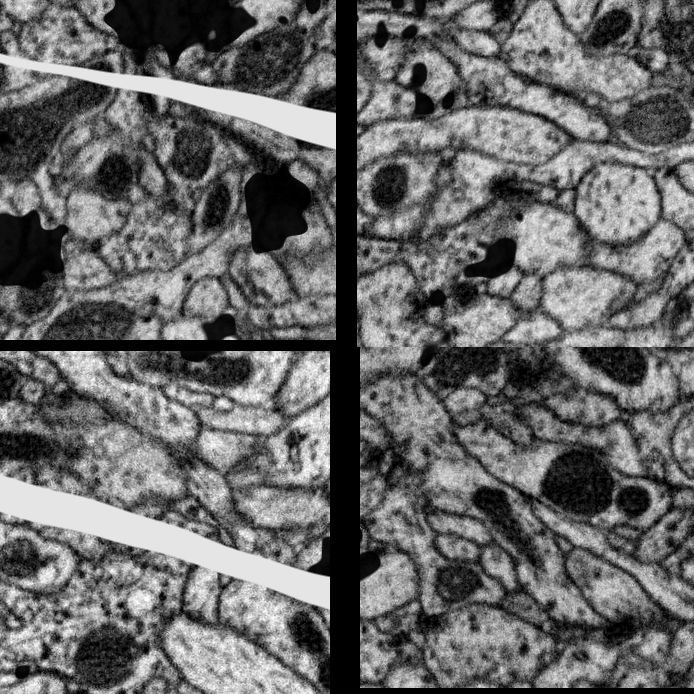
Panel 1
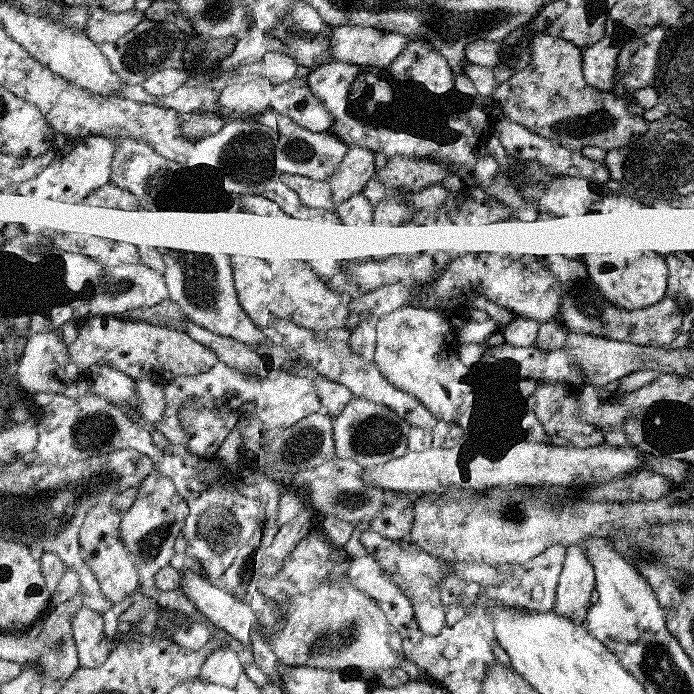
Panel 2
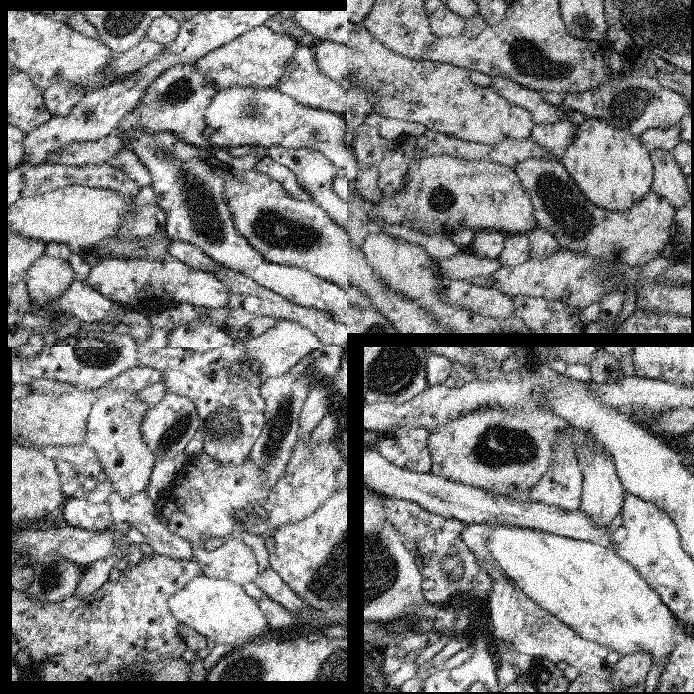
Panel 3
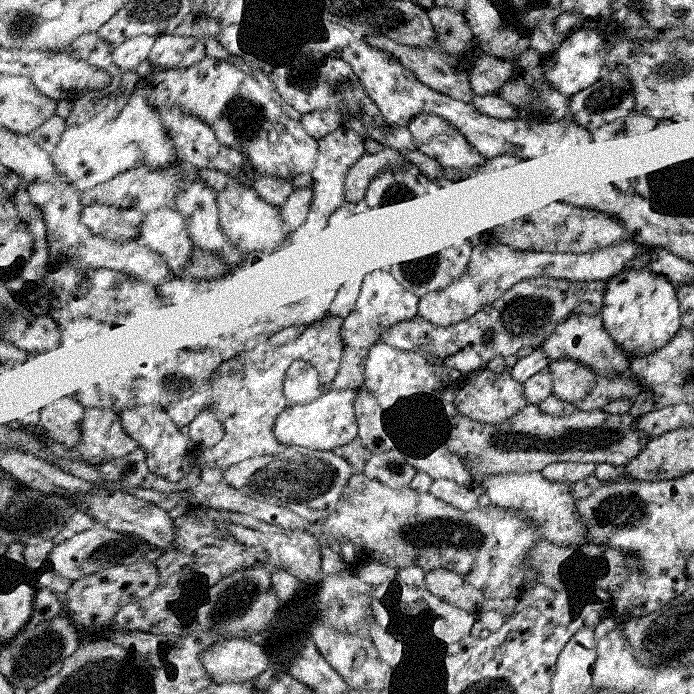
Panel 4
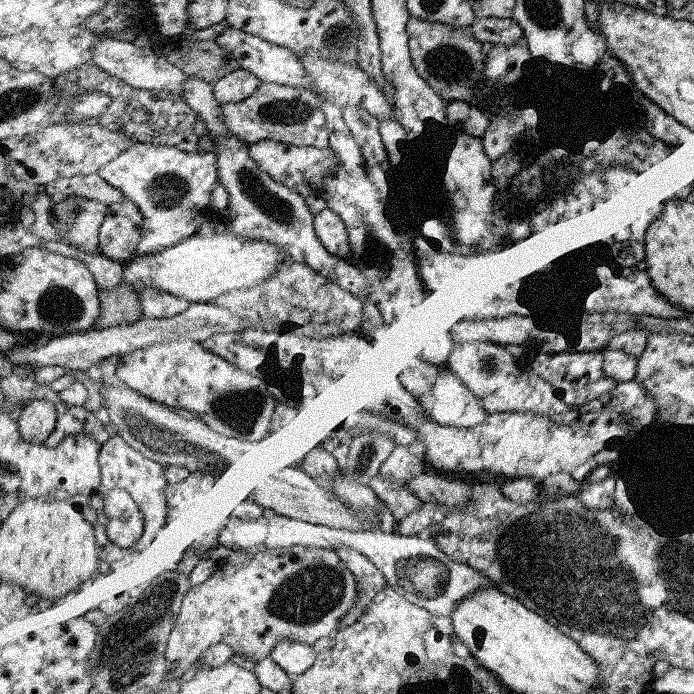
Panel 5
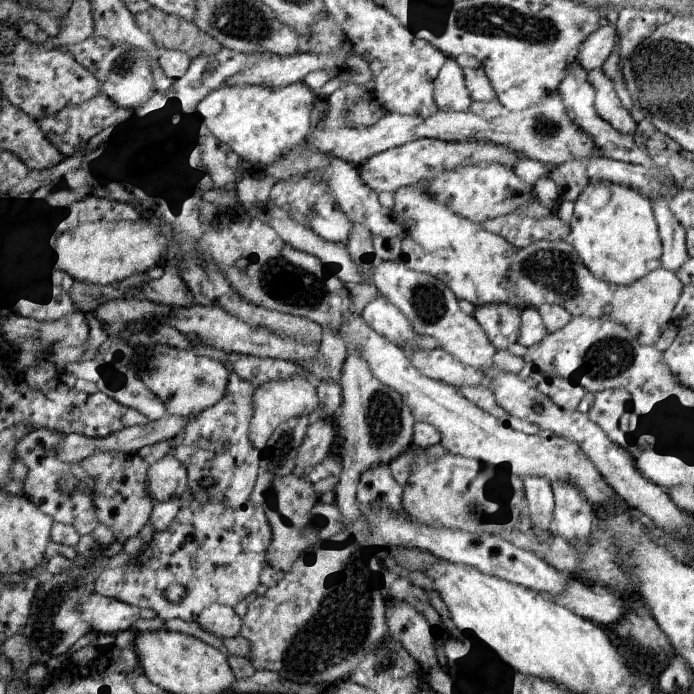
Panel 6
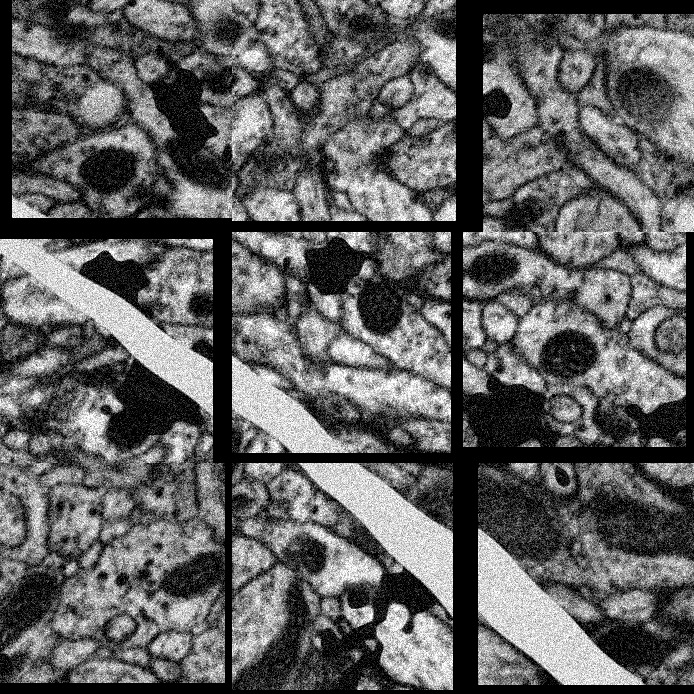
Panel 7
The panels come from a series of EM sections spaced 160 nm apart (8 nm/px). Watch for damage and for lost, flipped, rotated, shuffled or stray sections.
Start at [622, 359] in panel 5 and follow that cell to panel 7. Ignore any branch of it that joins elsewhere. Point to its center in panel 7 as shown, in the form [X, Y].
[502, 325]

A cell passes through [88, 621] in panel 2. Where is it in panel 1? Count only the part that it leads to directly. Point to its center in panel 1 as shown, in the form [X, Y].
[84, 270]

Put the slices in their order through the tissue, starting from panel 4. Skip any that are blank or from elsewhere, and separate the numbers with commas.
4, 1, 2, 3, 6, 7, 5

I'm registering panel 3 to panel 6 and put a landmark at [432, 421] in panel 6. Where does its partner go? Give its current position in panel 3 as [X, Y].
[446, 356]

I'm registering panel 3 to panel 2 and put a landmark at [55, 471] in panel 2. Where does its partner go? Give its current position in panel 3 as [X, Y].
[65, 387]

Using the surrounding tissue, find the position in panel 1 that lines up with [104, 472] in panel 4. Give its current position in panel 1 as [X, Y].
[79, 85]

